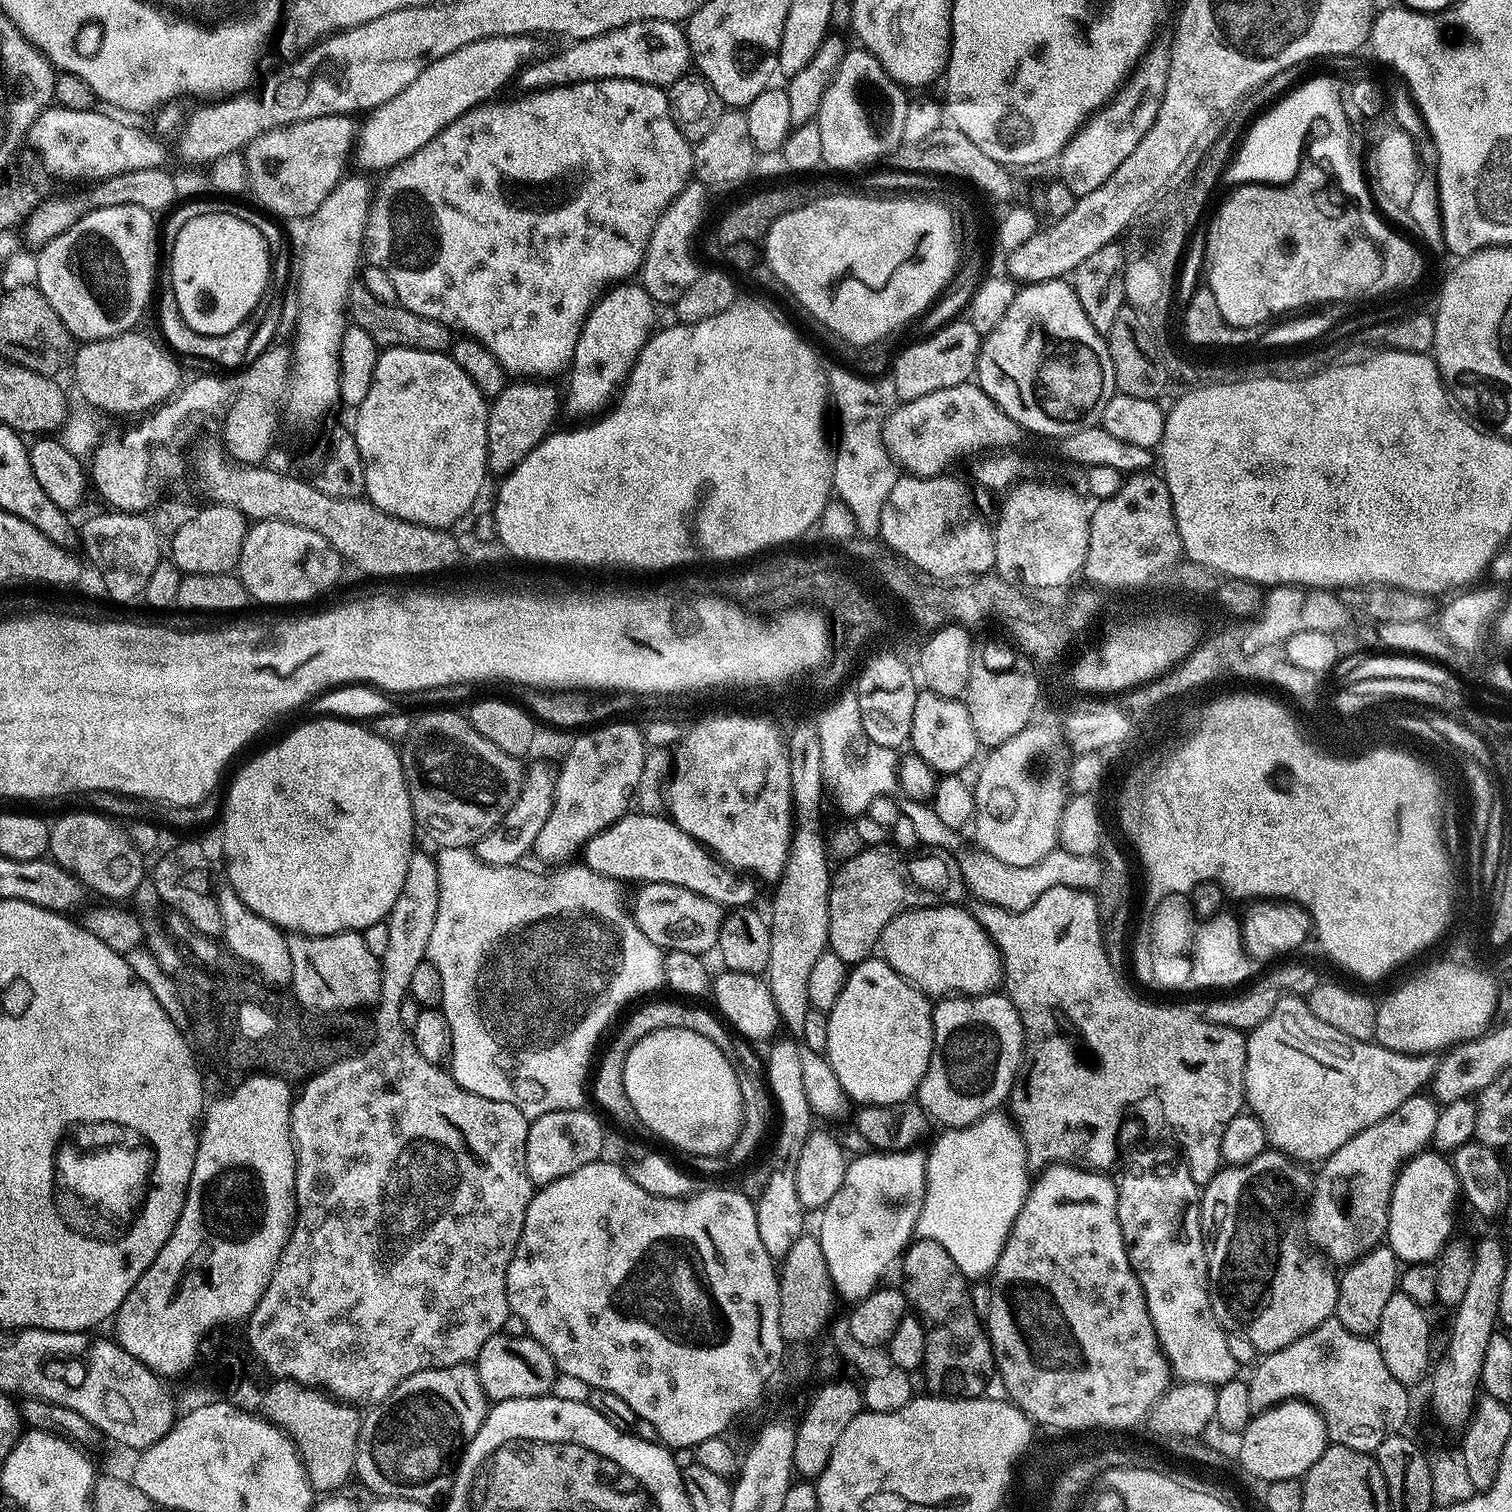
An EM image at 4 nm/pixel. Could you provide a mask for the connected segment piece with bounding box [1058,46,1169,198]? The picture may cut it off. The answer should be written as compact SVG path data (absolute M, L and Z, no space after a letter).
M1155 47L1140 63L1135 72L1125 81L1123 88L1100 109L1090 116L1073 136L1072 141L1060 152L1059 179L1070 186L1077 198L1090 194L1090 190L1098 190L1130 154L1134 154L1134 146L1142 142L1146 130L1154 126L1154 118L1158 118L1158 106L1162 106L1162 98L1166 94L1166 78L1168 77L1167 47Z

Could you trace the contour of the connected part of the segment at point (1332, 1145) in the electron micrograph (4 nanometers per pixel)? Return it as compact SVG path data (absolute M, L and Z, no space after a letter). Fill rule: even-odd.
M1287 996L1274 1006L1266 1018L1246 1036L1246 1070L1244 1071L1244 1099L1251 1115L1262 1122L1269 1145L1301 1162L1327 1160L1334 1150L1346 1146L1354 1134L1382 1122L1406 1098L1417 1095L1429 1083L1438 1063L1432 1054L1405 1054L1366 1040L1342 1038L1326 1022L1314 1018L1307 1003L1299 996Z

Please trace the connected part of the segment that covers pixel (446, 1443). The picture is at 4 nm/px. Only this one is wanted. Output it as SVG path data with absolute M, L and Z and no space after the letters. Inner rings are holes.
M471 1363L455 1364L454 1366L446 1366L445 1368L427 1368L421 1372L415 1372L410 1378L406 1378L406 1382L402 1382L395 1388L390 1395L379 1404L369 1407L366 1415L360 1421L360 1433L358 1434L358 1450L356 1451L356 1470L355 1475L360 1476L360 1480L369 1488L370 1491L376 1492L377 1497L402 1498L410 1502L418 1502L419 1504L435 1505L436 1499L439 1501L451 1489L454 1479L454 1469L458 1464L458 1457L467 1448L468 1443L474 1438L474 1434L478 1434L478 1430L482 1426L482 1422L488 1416L490 1401L487 1394L484 1393L482 1382L478 1378L475 1367Z

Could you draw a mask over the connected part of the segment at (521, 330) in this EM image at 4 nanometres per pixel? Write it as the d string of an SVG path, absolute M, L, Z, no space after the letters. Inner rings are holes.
M587 80L581 84L567 84L561 88L548 88L545 92L535 92L522 97L522 100L516 100L513 104L496 104L478 107L461 116L460 119L454 121L448 128L443 128L438 135L430 142L426 142L426 146L422 146L422 150L412 152L405 159L404 163L397 164L385 176L387 176L381 186L377 189L373 199L373 206L368 213L367 230L365 232L366 258L371 264L378 265L382 269L386 269L390 274L390 280L394 282L396 290L396 299L401 308L410 310L414 314L422 314L426 318L434 318L438 322L445 324L447 328L459 330L461 333L469 334L475 339L481 340L492 354L500 362L508 373L516 378L552 378L555 372L560 372L569 367L572 362L572 355L578 346L578 338L582 326L586 322L589 312L591 312L597 300L600 299L602 293L609 286L615 285L617 282L627 281L629 278L635 277L641 271L641 264L644 262L644 255L647 252L647 244L650 242L651 232L654 230L655 223L658 222L659 216L663 214L668 206L680 191L690 181L693 175L692 170L692 150L693 145L678 130L678 126L674 122L674 118L670 114L670 106L668 105L667 91L658 84L643 84L637 80Z

